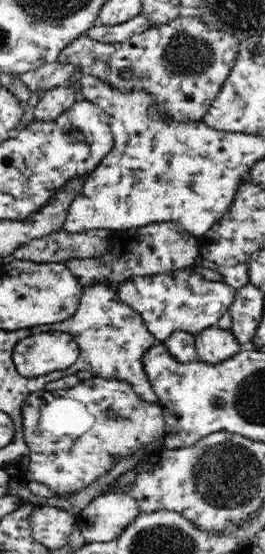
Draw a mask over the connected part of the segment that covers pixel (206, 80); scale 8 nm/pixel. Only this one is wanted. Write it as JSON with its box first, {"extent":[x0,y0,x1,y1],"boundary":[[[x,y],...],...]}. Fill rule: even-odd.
{"extent":[58,17,241,120],"boundary":[[[178,17],[172,23],[163,26],[150,26],[146,31],[130,37],[130,39],[108,43],[96,41],[82,34],[59,53],[58,61],[64,65],[77,65],[83,75],[94,75],[112,88],[120,88],[120,92],[144,89],[152,93],[158,100],[158,110],[164,116],[176,120],[202,120],[203,115],[211,108],[214,99],[219,95],[226,78],[235,65],[241,41],[236,37],[211,29],[200,17]],[[120,69],[131,69],[131,81],[118,76]]]}

